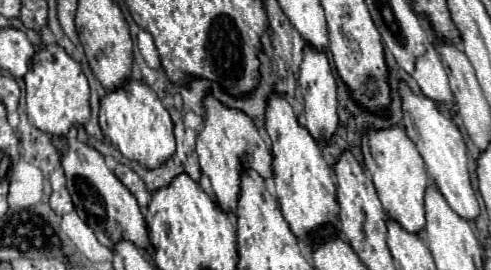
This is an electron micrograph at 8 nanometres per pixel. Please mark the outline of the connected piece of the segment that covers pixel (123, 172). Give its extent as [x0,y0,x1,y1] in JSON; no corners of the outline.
[114,163,150,209]

